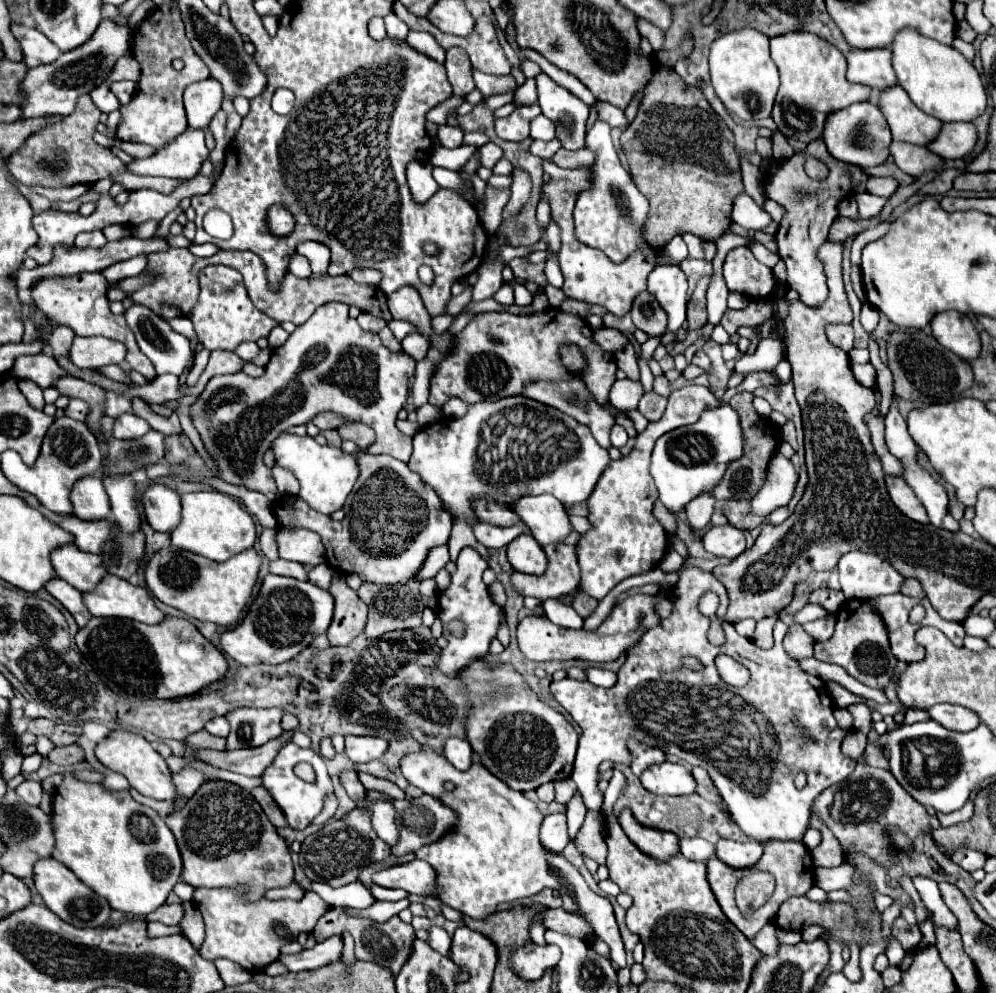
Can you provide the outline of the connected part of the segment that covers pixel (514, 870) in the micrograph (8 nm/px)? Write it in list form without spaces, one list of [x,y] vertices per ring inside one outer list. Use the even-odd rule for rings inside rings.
[[[422,746],[422,752],[408,754],[402,760],[402,774],[410,784],[436,796],[458,814],[454,830],[416,852],[416,858],[428,862],[438,872],[440,900],[444,904],[464,916],[486,918],[496,912],[500,904],[532,896],[542,888],[556,888],[564,900],[564,910],[582,916],[592,926],[594,936],[610,946],[612,962],[620,968],[626,964],[624,944],[608,898],[592,892],[580,872],[562,854],[542,852],[544,848],[540,848],[538,842],[538,828],[544,816],[534,802],[520,792],[510,790],[482,764],[472,764],[470,770],[462,772],[428,746]],[[446,780],[456,784],[454,792],[444,790],[442,784]]]

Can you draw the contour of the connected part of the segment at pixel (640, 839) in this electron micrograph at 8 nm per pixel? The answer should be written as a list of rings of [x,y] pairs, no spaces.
[[[624,810],[618,818],[622,830],[626,836],[632,840],[632,844],[644,852],[646,856],[658,860],[658,862],[668,862],[672,856],[680,852],[680,838],[672,832],[660,832],[654,828],[644,828],[632,820],[630,810]]]

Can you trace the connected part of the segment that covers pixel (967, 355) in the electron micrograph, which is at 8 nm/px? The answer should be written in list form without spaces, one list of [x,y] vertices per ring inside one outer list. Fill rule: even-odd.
[[[940,312],[932,320],[932,334],[940,344],[960,356],[964,362],[980,356],[980,338],[968,316],[960,312]]]

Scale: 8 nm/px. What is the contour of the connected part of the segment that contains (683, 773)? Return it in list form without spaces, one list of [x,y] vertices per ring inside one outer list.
[[[664,762],[658,766],[648,768],[640,776],[642,786],[652,794],[666,794],[666,796],[690,796],[696,792],[696,780],[692,772],[688,772],[680,764]]]

